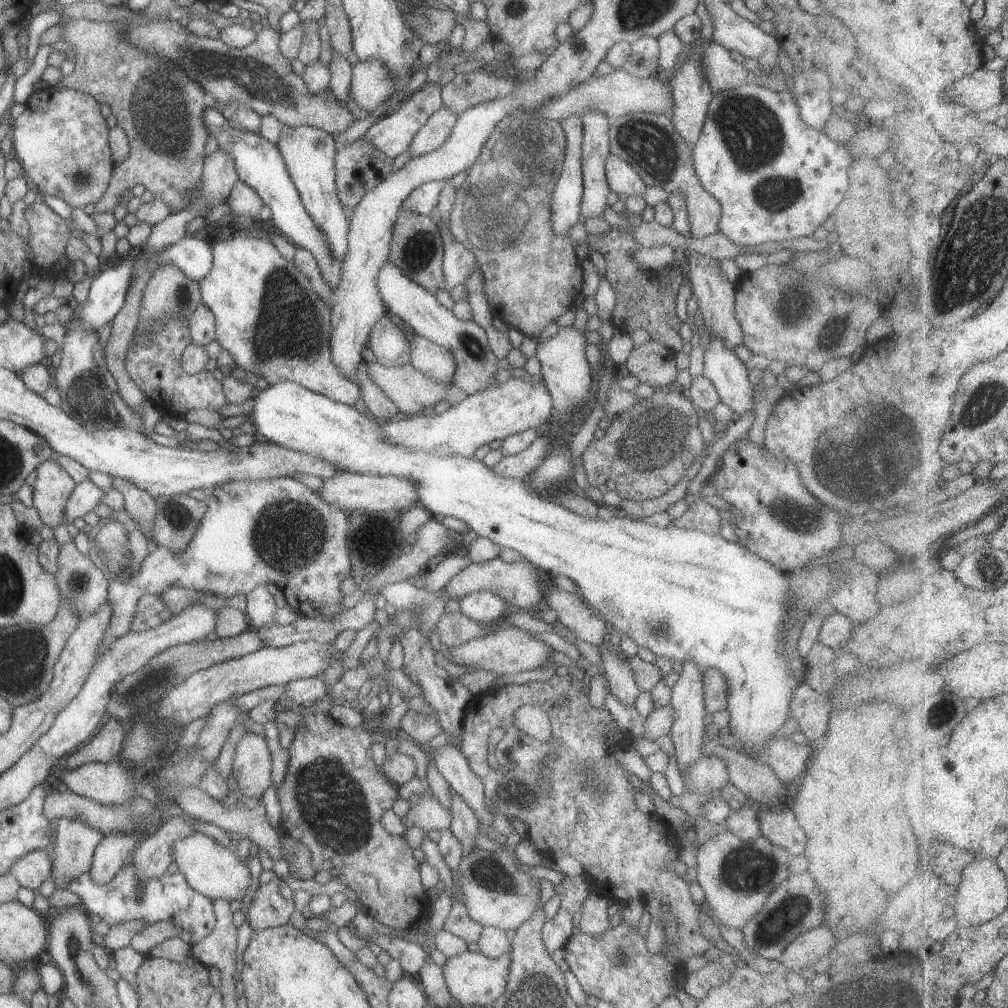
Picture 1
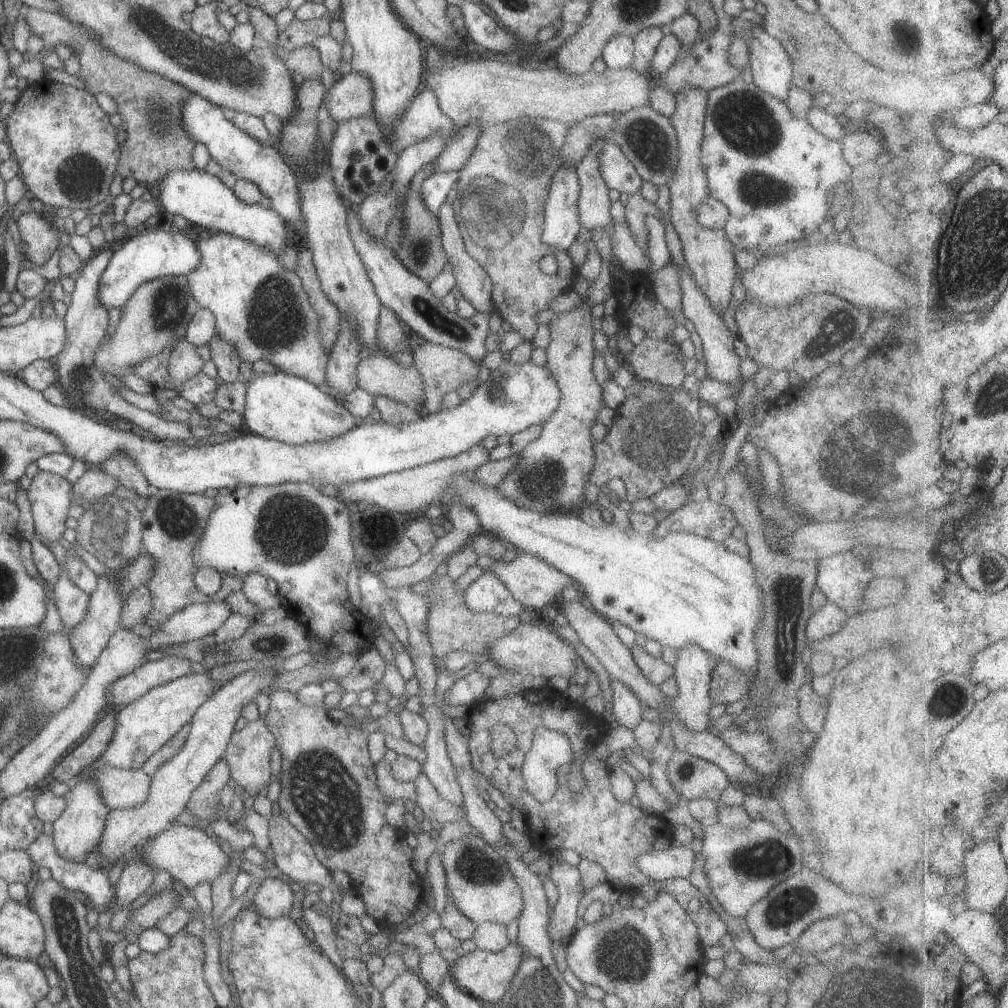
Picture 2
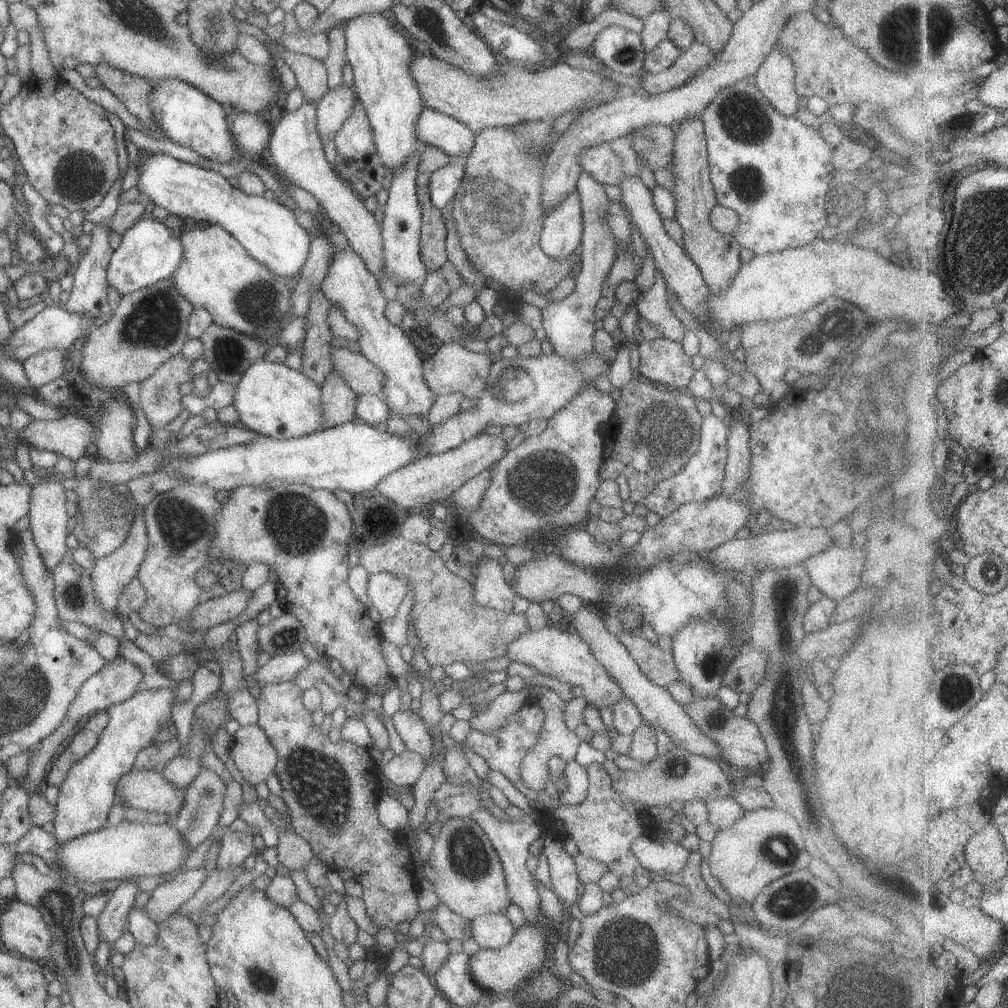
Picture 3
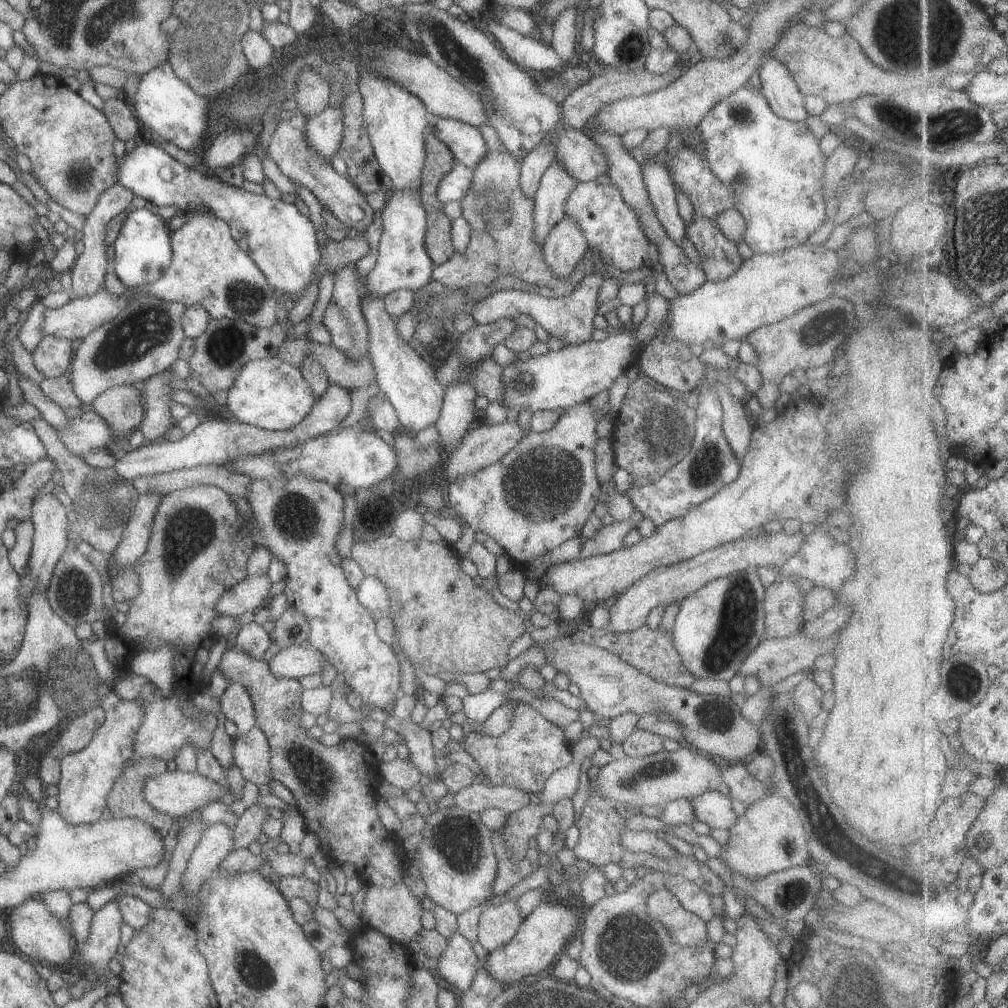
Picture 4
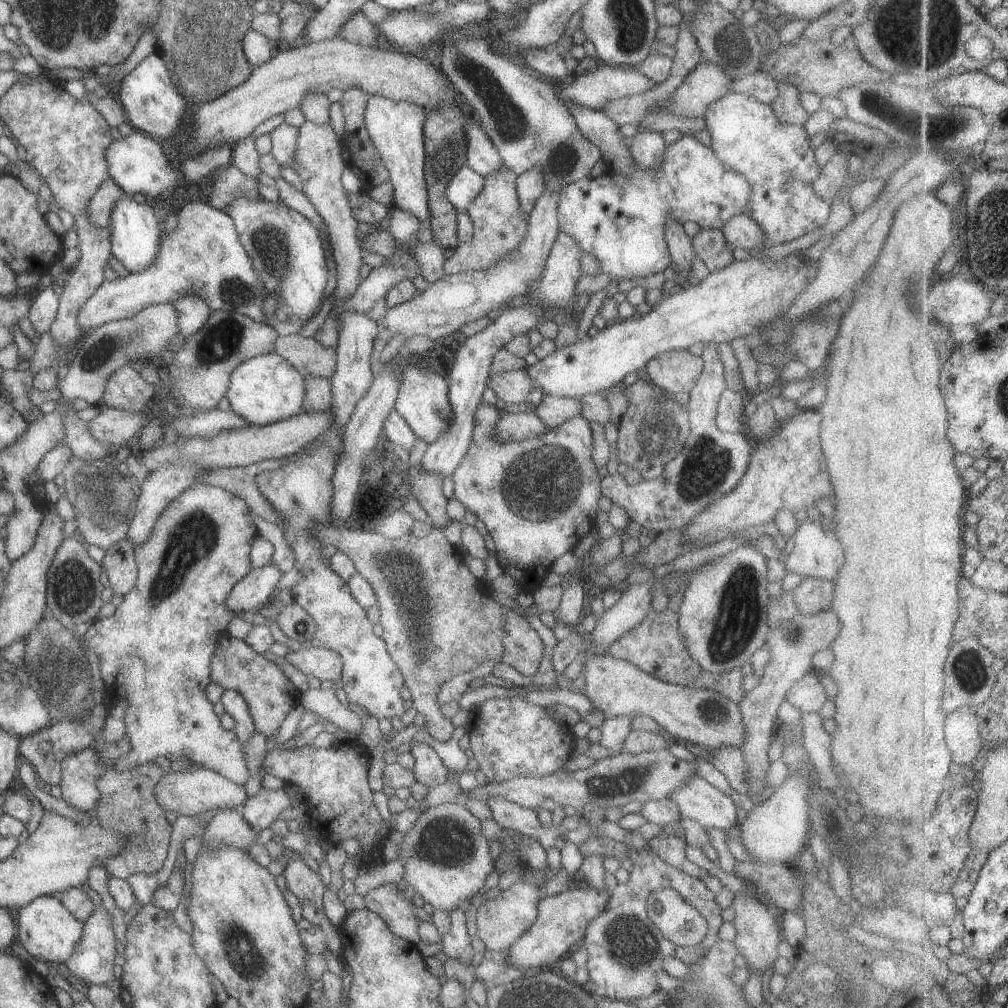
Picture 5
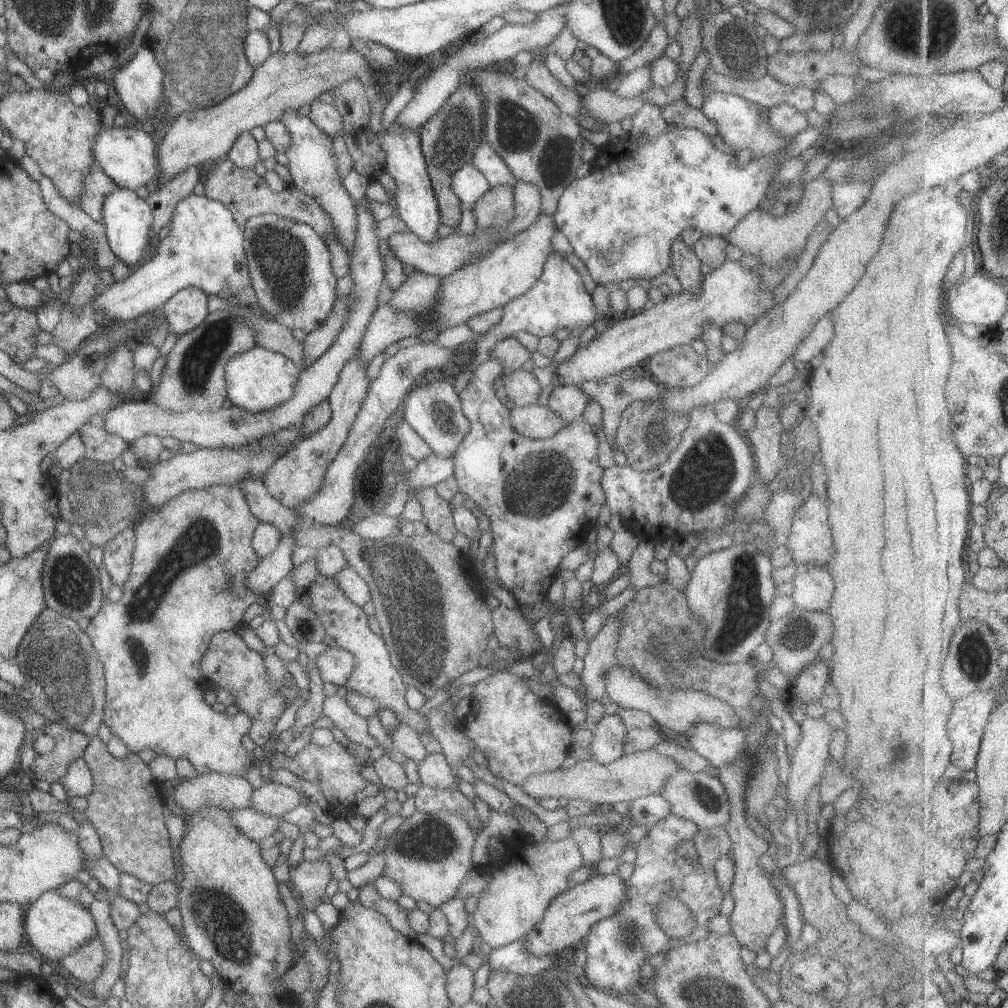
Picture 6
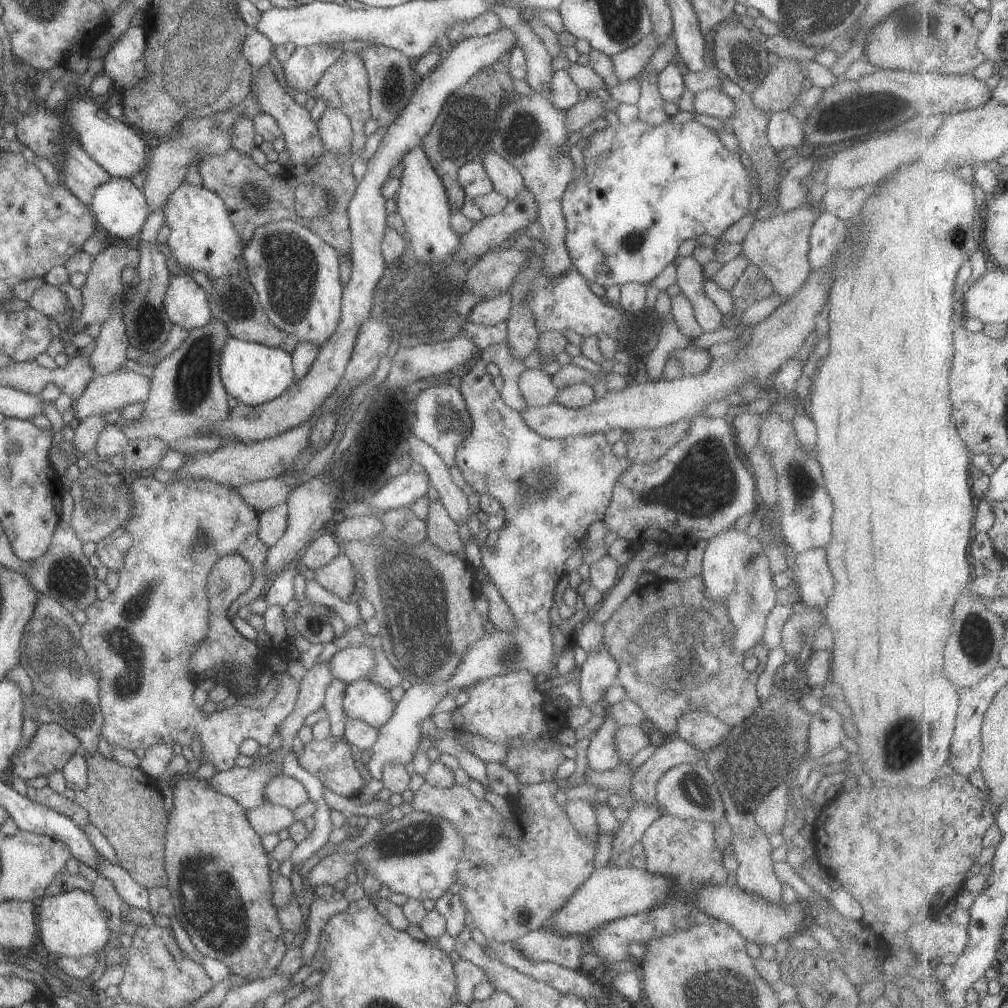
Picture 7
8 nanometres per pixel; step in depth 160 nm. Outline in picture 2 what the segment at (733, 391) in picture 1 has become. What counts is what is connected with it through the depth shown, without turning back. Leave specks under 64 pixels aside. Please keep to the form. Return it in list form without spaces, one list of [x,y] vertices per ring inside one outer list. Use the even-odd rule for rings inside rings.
[[[670,262],[677,270],[679,275],[679,288],[680,288],[680,309],[683,316],[691,322],[694,326],[694,330],[700,338],[700,345],[702,346],[702,357],[705,363],[706,376],[710,379],[722,382],[722,383],[737,383],[742,380],[739,375],[739,363],[740,358],[735,354],[733,341],[735,335],[729,333],[729,330],[723,323],[723,319],[720,314],[717,314],[711,305],[707,302],[707,299],[700,294],[696,289],[690,272],[684,272],[680,266]]]

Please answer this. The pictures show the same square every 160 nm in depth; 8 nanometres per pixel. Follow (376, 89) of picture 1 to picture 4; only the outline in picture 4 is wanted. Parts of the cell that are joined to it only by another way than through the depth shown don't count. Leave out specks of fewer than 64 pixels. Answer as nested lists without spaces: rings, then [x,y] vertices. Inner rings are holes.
[[[325,107],[317,114],[306,117],[304,137],[307,144],[324,160],[337,152],[342,137],[342,110],[340,107]]]

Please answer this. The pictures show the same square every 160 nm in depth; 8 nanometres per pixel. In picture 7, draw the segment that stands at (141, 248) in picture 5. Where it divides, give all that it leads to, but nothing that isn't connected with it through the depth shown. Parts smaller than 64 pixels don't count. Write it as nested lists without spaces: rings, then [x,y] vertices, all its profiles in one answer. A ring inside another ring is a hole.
[[[108,177],[107,182],[100,184],[93,191],[88,208],[95,222],[119,243],[125,243],[132,236],[137,235],[150,213],[143,193],[129,179],[119,177]]]

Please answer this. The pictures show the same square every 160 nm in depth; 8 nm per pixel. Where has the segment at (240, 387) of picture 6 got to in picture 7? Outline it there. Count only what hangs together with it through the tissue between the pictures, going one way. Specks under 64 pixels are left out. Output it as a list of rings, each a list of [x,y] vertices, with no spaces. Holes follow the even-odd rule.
[[[229,336],[220,350],[218,373],[226,394],[250,407],[277,398],[294,381],[289,353],[279,347],[268,347]]]

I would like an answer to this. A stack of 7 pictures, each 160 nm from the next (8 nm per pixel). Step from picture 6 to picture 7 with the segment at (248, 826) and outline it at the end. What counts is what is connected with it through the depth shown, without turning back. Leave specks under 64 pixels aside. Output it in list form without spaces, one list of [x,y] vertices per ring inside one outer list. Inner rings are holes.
[[[267,802],[244,811],[244,815],[251,830],[260,837],[286,829],[297,818],[292,810]]]

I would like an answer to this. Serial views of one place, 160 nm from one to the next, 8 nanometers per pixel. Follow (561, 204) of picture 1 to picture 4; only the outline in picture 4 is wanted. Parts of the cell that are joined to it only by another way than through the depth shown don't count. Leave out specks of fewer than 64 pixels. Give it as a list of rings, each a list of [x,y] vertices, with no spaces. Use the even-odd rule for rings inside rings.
[[[567,215],[558,220],[540,245],[545,264],[556,277],[569,277],[576,262],[589,250],[577,223]]]

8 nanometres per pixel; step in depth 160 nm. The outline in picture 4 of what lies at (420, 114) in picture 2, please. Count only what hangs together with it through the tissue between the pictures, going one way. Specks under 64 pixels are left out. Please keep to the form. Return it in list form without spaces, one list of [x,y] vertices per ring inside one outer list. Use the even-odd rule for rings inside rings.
[[[436,117],[430,128],[434,129],[435,138],[450,150],[455,163],[472,169],[485,154],[484,138],[477,127],[458,120]]]

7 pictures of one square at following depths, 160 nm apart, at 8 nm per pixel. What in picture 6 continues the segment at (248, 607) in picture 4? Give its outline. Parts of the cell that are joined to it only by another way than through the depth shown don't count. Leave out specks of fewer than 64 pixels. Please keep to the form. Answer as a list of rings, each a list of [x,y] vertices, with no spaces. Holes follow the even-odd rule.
[[[280,535],[277,546],[249,572],[244,580],[247,590],[266,597],[270,590],[292,569],[290,554],[295,548],[291,535]]]

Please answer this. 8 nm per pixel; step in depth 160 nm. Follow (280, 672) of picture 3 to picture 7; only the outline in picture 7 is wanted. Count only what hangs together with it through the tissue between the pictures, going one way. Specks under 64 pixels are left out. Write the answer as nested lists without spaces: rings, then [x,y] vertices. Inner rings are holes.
[[[343,647],[327,661],[330,677],[337,678],[345,685],[357,679],[367,678],[373,666],[373,655],[370,648]]]

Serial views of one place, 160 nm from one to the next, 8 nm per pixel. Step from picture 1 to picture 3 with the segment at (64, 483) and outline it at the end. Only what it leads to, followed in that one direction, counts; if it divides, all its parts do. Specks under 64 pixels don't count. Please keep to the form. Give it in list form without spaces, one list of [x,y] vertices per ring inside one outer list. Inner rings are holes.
[[[55,477],[36,482],[32,485],[29,493],[28,511],[26,512],[29,517],[28,529],[31,531],[39,556],[49,572],[59,561],[63,560],[66,551],[65,536],[67,536],[67,530],[65,524],[68,517],[65,513],[65,501],[65,490],[59,483],[59,478]]]

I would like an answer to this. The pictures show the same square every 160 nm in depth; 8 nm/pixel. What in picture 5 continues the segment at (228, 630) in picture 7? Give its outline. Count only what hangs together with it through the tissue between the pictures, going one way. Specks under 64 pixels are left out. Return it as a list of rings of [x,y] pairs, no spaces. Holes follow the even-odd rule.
[[[220,638],[210,658],[210,680],[223,688],[238,692],[247,703],[254,730],[264,737],[277,732],[287,713],[299,703],[300,692],[279,667],[256,653],[241,639]]]

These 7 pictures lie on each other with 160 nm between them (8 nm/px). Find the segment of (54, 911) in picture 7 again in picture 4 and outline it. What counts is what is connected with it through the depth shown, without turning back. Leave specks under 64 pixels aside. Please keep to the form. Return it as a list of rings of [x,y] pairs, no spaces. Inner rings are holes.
[[[28,898],[9,910],[7,916],[7,934],[9,933],[13,948],[17,948],[21,954],[57,967],[61,967],[74,954],[76,944],[67,924],[60,923],[41,901]]]

